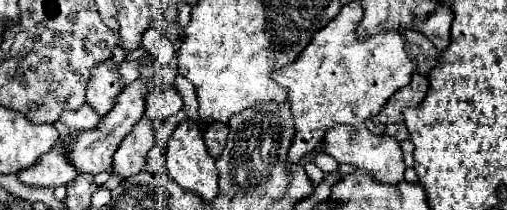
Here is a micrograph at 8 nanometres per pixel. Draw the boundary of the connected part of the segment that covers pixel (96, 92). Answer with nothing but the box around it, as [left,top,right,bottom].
[87,60,125,116]

